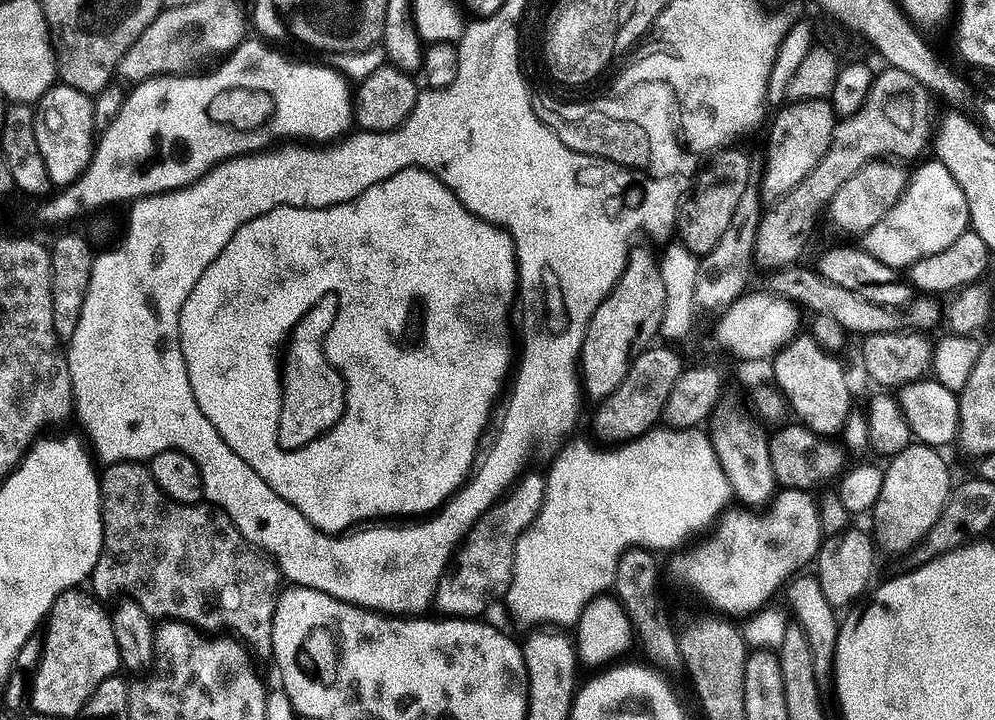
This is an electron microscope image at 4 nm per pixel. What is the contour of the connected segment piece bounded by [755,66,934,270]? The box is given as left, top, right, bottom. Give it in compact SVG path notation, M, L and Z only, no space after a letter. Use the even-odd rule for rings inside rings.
M885 67L885 72L875 77L868 100L852 117L841 119L833 130L833 141L826 156L818 162L808 178L792 193L775 201L772 209L765 211L757 227L755 263L760 268L783 270L801 263L804 251L816 232L820 214L832 203L833 198L846 182L868 164L876 161L906 162L919 161L924 151L929 151L934 132L914 130L914 105L903 98L910 98L914 80L903 70Z

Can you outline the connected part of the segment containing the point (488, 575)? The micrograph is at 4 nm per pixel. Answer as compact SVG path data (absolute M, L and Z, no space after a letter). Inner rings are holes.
M529 471L521 475L515 481L514 487L501 499L500 503L494 505L478 523L472 527L472 531L464 537L463 544L453 555L449 565L444 570L444 576L440 579L440 585L436 587L436 599L434 608L441 617L454 620L480 620L483 612L501 598L504 598L512 582L512 571L515 566L515 548L519 539L535 522L536 516L543 508L544 496L548 492L548 482L543 475Z

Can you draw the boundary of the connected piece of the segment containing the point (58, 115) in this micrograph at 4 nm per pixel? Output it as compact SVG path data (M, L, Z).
M62 82L45 92L38 101L36 128L38 149L45 159L53 185L63 190L75 180L81 180L96 152L98 133L95 130L93 97L82 94Z

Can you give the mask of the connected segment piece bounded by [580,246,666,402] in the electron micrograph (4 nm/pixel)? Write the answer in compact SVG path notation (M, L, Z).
M633 247L628 258L628 269L616 283L616 289L598 306L588 327L580 351L582 388L602 402L622 382L633 360L661 335L663 314L666 310L666 289L660 273L660 261L648 248Z

